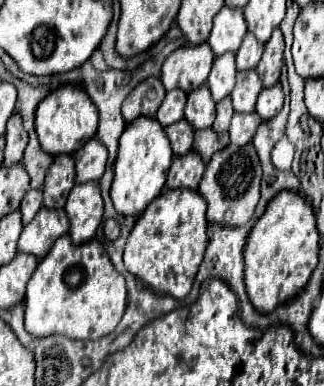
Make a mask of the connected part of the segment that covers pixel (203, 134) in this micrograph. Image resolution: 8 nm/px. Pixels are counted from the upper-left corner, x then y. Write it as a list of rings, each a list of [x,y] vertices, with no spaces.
[[[206,128],[206,130],[196,130],[196,132],[194,132],[194,146],[192,146],[192,150],[196,150],[196,152],[202,156],[204,164],[208,164],[210,158],[212,158],[216,152],[220,152],[222,148],[226,148],[226,146],[228,146],[228,132],[216,134],[216,132],[210,130],[210,128]]]

